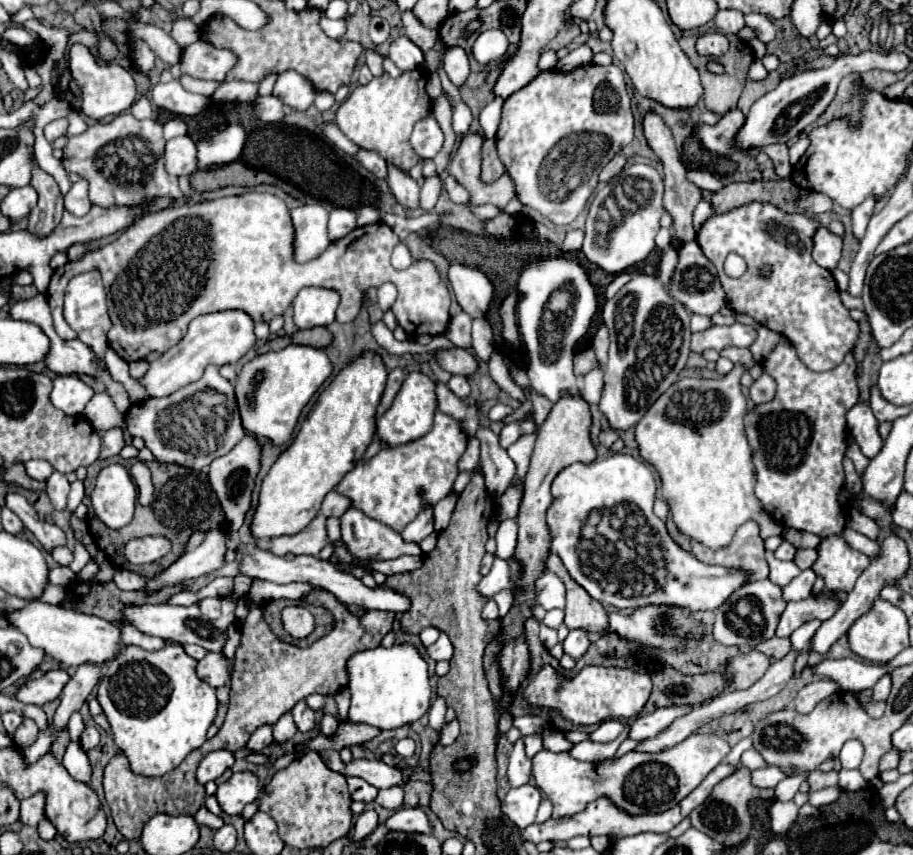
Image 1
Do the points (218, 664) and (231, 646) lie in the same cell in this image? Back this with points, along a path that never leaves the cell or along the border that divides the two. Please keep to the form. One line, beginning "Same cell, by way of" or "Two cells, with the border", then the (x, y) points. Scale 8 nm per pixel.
Two cells, with the border (222, 654), (227, 658), (227, 661), (229, 661), (229, 663), (231, 664)

